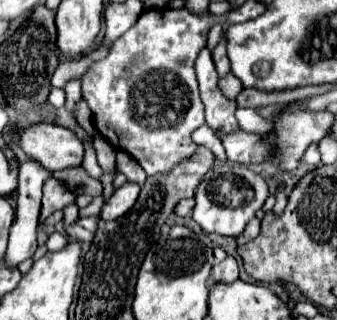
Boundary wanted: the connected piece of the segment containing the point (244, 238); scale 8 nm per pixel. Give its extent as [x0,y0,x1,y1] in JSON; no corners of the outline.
[236,218,260,244]

